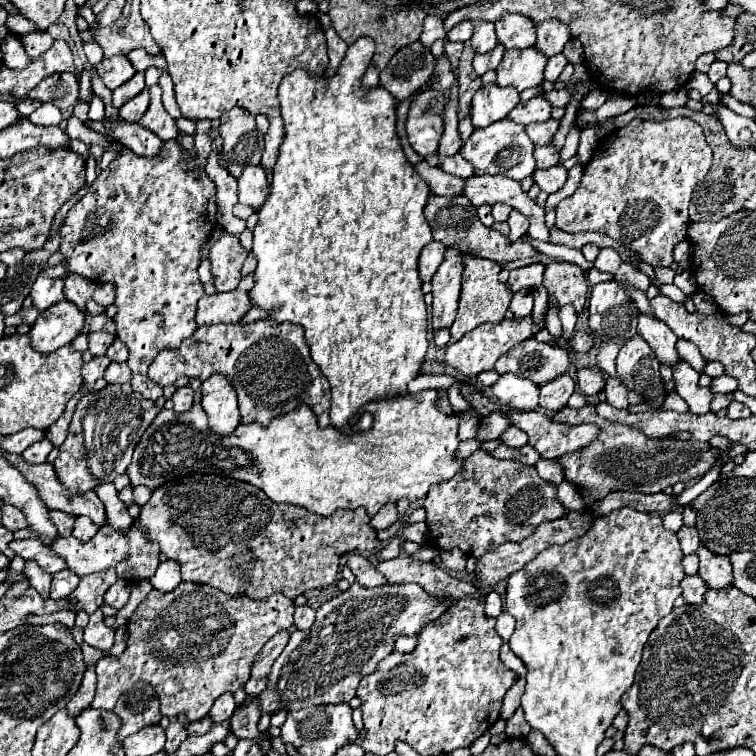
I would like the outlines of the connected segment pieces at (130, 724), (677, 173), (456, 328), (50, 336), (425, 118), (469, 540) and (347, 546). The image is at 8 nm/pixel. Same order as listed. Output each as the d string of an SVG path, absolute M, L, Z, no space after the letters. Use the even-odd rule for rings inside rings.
M135 684L127 690L115 704L113 712L119 714L123 726L119 730L119 740L135 734L137 730L159 724L161 710L159 710L159 696L151 684Z
M673 118L663 122L633 120L623 128L613 130L603 138L583 170L583 178L573 196L557 204L555 226L563 232L575 234L581 230L601 232L623 244L625 248L637 252L643 262L657 266L669 266L673 262L673 248L687 236L689 216L687 206L691 192L699 180L705 178L711 166L711 148L705 142L703 130L689 118Z
M473 256L463 258L463 290L461 290L457 318L451 326L451 336L455 340L463 338L463 334L467 334L469 330L477 328L483 322L495 324L505 318L513 292L503 282L499 282L499 278L497 278L499 272L501 272L501 266L497 262L491 262L485 258L473 258Z
M63 300L41 312L37 322L31 326L33 348L49 354L57 348L71 344L83 330L85 310L77 308L73 302Z
M447 56L437 58L437 70L433 76L439 78L437 84L433 84L431 90L415 96L405 124L409 144L419 156L435 154L441 138L443 106L445 98L449 96L449 86L453 86L453 72L449 70Z
M485 450L473 452L467 460L463 460L463 470L457 478L433 484L425 498L427 510L427 526L429 526L429 542L439 550L459 548L465 554L481 558L481 554L493 550L493 546L501 546L501 542L521 542L533 534L533 530L549 520L561 518L565 508L557 502L557 486L539 478L535 466L525 466L517 460L495 460Z
M189 476L175 482L167 482L157 488L151 500L141 508L139 526L149 530L161 552L181 564L183 580L197 584L207 584L219 588L231 596L249 596L251 600L269 598L275 592L287 598L297 598L299 594L323 588L337 582L339 574L327 574L327 564L339 564L343 554L349 552L373 552L383 546L377 538L377 530L371 528L365 510L335 510L331 516L317 516L301 506L277 504L265 498L263 490L221 476Z

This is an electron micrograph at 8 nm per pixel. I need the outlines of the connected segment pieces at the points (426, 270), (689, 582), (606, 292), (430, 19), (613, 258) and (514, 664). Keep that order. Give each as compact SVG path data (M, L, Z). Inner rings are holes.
M429 242L419 256L419 276L423 282L431 282L433 274L445 260L445 246L439 242Z
M685 576L683 582L681 582L681 588L683 588L683 598L687 604L701 604L705 602L703 600L703 594L707 592L707 584L703 582L701 576Z
M607 280L599 282L591 288L589 296L589 326L591 334L597 334L597 366L613 376L615 374L615 356L621 350L621 346L635 336L635 326L637 326L639 310L633 304L633 300L627 296L625 288L617 280Z
M429 14L427 18L425 18L425 26L423 26L423 34L421 34L421 42L425 44L425 46L431 46L435 40L439 40L439 38L445 38L447 34L445 34L445 26L443 26L443 18L439 18L439 16L435 16L435 14Z
M603 248L601 254L599 254L597 260L595 260L595 268L601 270L601 272L615 274L619 266L621 266L621 256L619 256L617 250L613 250L613 248Z
M507 642L501 646L501 660L503 660L503 664L505 664L509 670L517 672L519 678L525 678L525 674L527 674L525 664L519 660L519 656L515 656L515 654L511 652L511 648L509 648Z

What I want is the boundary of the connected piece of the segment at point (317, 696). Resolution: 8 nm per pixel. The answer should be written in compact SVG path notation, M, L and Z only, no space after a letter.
M351 584L351 588L317 610L317 622L309 630L291 634L289 644L275 660L269 674L269 688L259 694L261 710L275 712L287 708L289 712L317 706L339 704L355 696L359 680L371 674L377 664L393 652L397 636L415 636L421 628L441 616L449 606L427 594L417 584L365 588Z

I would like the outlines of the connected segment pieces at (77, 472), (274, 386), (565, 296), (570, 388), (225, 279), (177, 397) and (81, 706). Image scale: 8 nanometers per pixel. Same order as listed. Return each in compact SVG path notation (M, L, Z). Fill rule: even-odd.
M129 382L107 384L99 392L85 394L75 406L67 440L61 444L59 458L53 464L59 480L69 488L71 494L83 494L93 490L97 484L113 482L115 476L127 470L141 434L157 414L159 408L155 402L133 392Z
M257 320L251 324L199 326L179 350L161 352L149 368L149 378L159 386L169 386L179 376L207 380L213 374L225 374L231 382L237 374L241 422L261 422L267 426L277 414L295 410L301 400L311 402L311 386L317 382L317 364L309 354L299 326L291 322Z
M551 262L543 274L543 286L549 292L549 306L555 304L557 308L569 304L575 308L579 316L587 302L587 278L585 272L569 262Z
M563 374L561 378L557 378L555 382L549 382L547 386L540 388L539 406L547 408L547 410L561 410L563 406L567 406L570 396L575 390L573 384L569 384L569 374Z
M223 232L223 236L211 248L211 276L217 290L237 288L247 254L249 252L239 244L239 238Z
M181 386L181 388L177 388L177 392L173 394L173 410L177 410L177 412L185 412L185 410L189 410L189 406L193 404L193 390L191 390L191 386Z
M91 664L91 666L87 666L87 670L83 674L83 682L81 682L77 694L67 704L69 714L77 716L81 710L85 710L85 708L91 706L91 702L95 698L95 682L97 682L95 680L95 664Z

